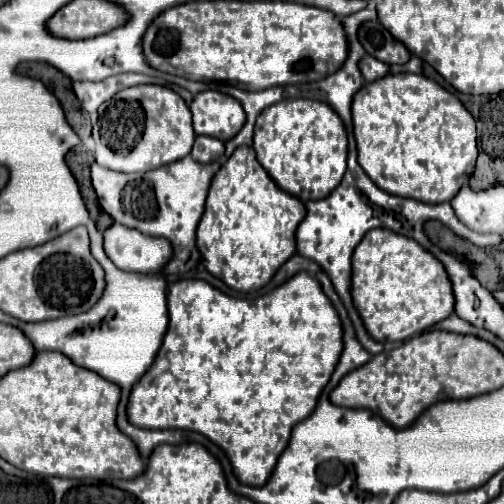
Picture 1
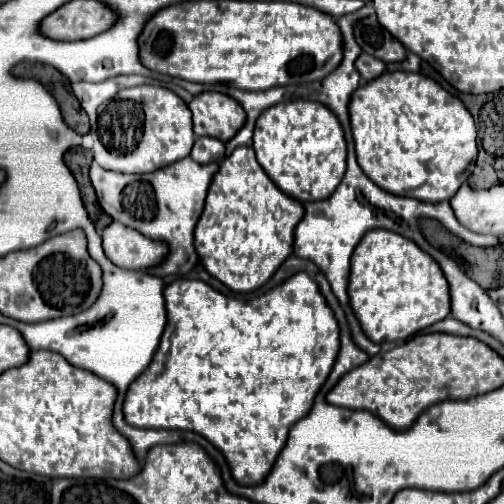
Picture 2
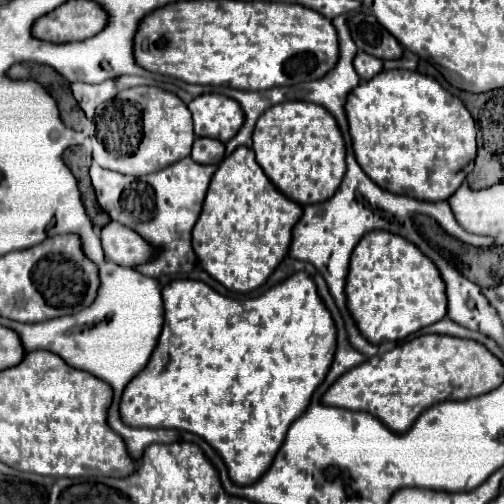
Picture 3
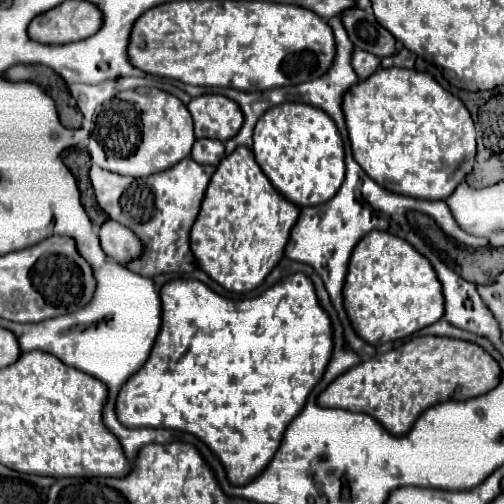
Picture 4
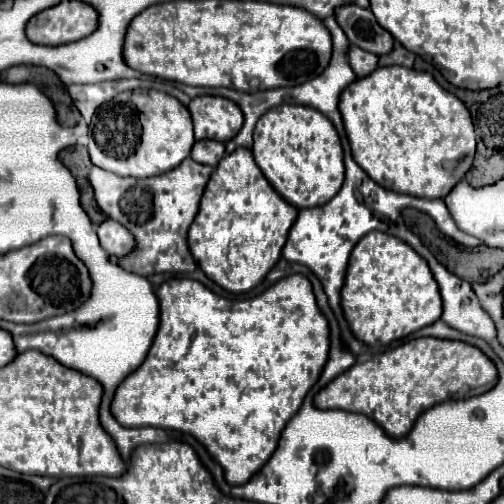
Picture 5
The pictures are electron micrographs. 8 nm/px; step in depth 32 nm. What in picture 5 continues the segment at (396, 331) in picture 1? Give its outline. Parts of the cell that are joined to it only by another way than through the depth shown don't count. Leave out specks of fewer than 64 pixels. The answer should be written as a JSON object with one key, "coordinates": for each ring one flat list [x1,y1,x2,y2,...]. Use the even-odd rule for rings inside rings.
{"coordinates":[[386,232,366,234,352,250,342,288,344,316,358,340,378,348,406,338,440,318,442,300,428,262,396,236]]}

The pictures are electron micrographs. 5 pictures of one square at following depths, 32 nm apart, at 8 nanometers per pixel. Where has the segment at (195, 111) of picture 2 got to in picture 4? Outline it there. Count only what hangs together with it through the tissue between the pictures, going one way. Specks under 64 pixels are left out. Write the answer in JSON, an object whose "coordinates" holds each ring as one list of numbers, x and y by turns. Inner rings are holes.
{"coordinates":[[204,94,192,98,188,110,194,118,196,138,216,138,226,142,236,136,244,122,240,106,220,94]]}

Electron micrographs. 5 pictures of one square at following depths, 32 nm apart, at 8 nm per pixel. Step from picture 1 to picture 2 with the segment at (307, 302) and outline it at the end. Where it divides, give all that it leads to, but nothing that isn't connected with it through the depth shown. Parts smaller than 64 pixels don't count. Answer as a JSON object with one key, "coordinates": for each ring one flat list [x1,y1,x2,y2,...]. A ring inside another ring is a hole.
{"coordinates":[[306,272,294,274,292,278,288,278,288,282,280,284,280,286,272,288,270,292,266,292,258,298,252,298,252,300,230,298,230,296,220,294,218,290,214,290,210,284,206,284,202,280,184,280,184,278,168,284,164,290,164,298,166,298,166,310,168,310,168,324,166,324,164,336,160,340,160,346,152,358,152,364,130,384,130,390,128,390,126,402,124,402,126,422,132,426,138,426,138,428,180,428,180,430,198,432,204,438,208,438,226,456,232,476,238,484,242,484,242,486,262,484,266,480,268,472,272,470,280,450,284,448,290,428,312,410,314,398,316,398,318,390,322,388,322,384,328,380,328,376,334,368,334,362,338,358,340,328,338,328,338,320,336,320,332,308,328,306,326,298,318,290,316,282]]}

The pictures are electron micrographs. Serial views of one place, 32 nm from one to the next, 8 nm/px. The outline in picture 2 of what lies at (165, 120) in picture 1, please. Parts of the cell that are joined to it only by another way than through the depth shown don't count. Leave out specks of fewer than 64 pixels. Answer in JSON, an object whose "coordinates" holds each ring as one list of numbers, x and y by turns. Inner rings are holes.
{"coordinates":[[136,86,118,92,98,108,94,160,114,172,146,174,182,160,194,144,192,114,186,102,162,86]]}

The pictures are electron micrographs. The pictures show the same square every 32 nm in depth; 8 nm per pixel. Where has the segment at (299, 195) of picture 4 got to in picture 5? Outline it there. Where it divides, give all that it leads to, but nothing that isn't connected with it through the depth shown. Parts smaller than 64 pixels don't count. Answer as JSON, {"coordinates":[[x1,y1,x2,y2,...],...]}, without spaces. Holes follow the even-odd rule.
{"coordinates":[[282,104,268,110,254,128,254,160,274,190,296,208,326,204,344,182,344,154,334,124,316,108]]}

